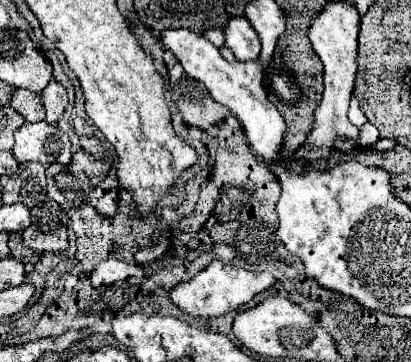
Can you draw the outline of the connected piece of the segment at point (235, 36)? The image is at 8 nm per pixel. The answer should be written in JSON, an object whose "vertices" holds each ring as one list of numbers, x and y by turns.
{"vertices":[[229,17,223,27,225,45,233,51,237,61,251,61,259,57,261,41,257,31,245,17]]}

